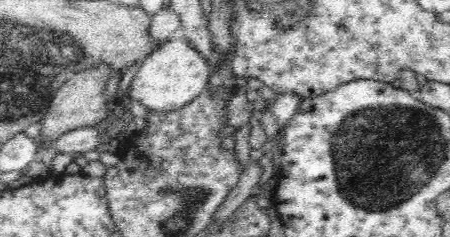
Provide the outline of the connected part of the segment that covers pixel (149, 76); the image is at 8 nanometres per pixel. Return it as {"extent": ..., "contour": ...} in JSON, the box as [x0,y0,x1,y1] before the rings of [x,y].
{"extent":[128,40,206,113],"contour":[[[178,40],[167,41],[157,48],[149,57],[140,63],[132,78],[128,96],[131,101],[141,103],[152,113],[169,113],[187,107],[206,88],[206,59],[199,56],[189,42]]]}

